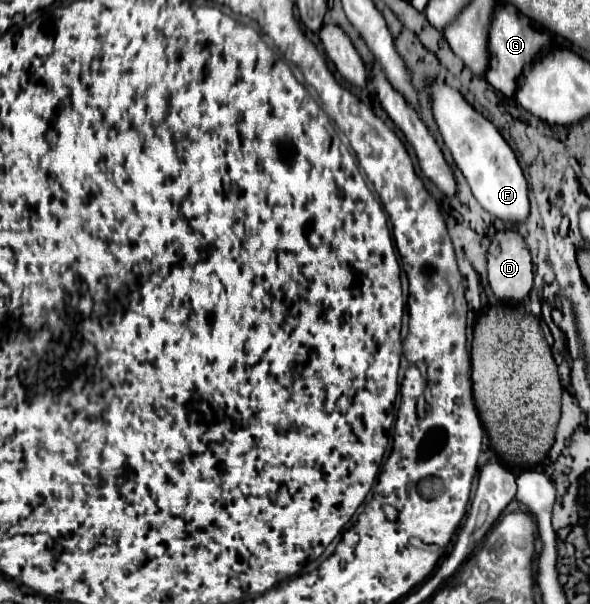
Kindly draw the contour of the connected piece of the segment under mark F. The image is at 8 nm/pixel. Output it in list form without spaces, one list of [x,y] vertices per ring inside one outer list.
[[[434,81],[430,87],[432,93],[432,111],[442,133],[446,147],[450,149],[456,167],[464,173],[474,197],[478,203],[506,223],[526,223],[530,215],[530,199],[528,199],[528,183],[522,175],[520,163],[512,151],[512,147],[504,141],[498,129],[484,115],[472,109],[470,103],[452,87]]]

